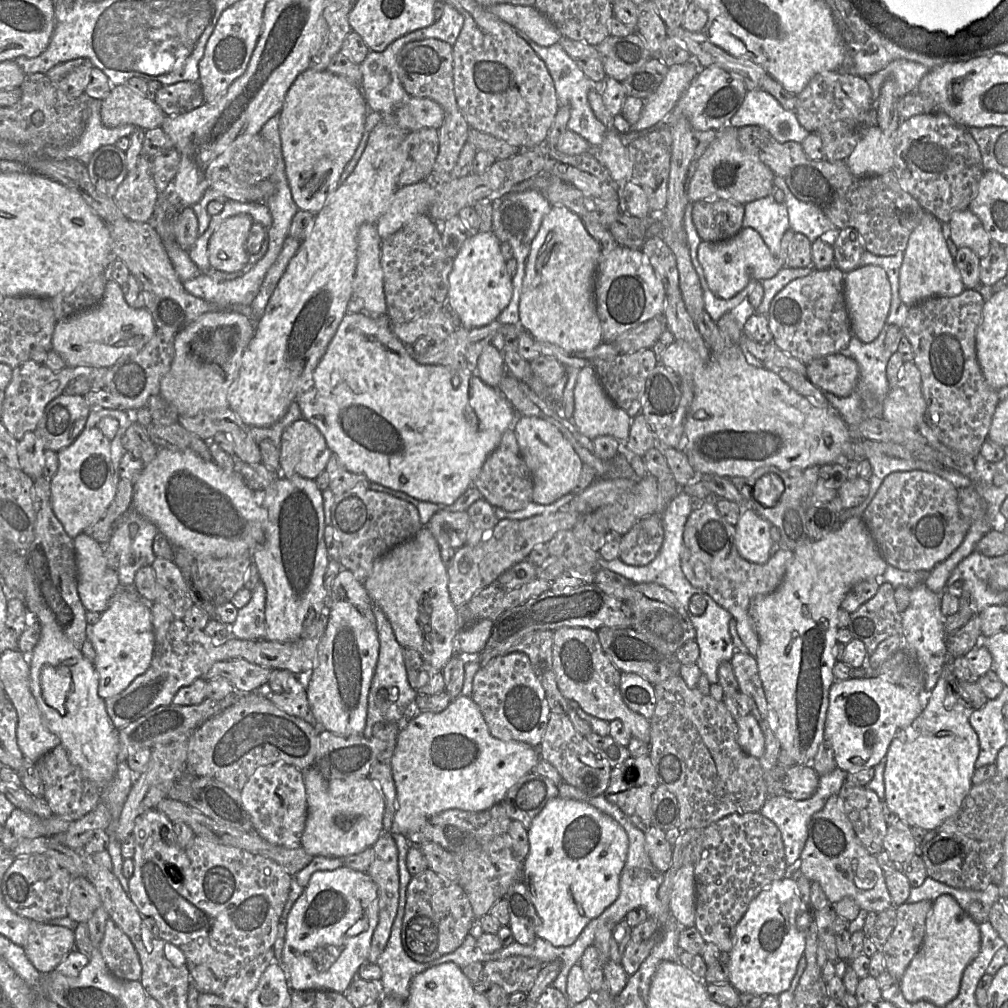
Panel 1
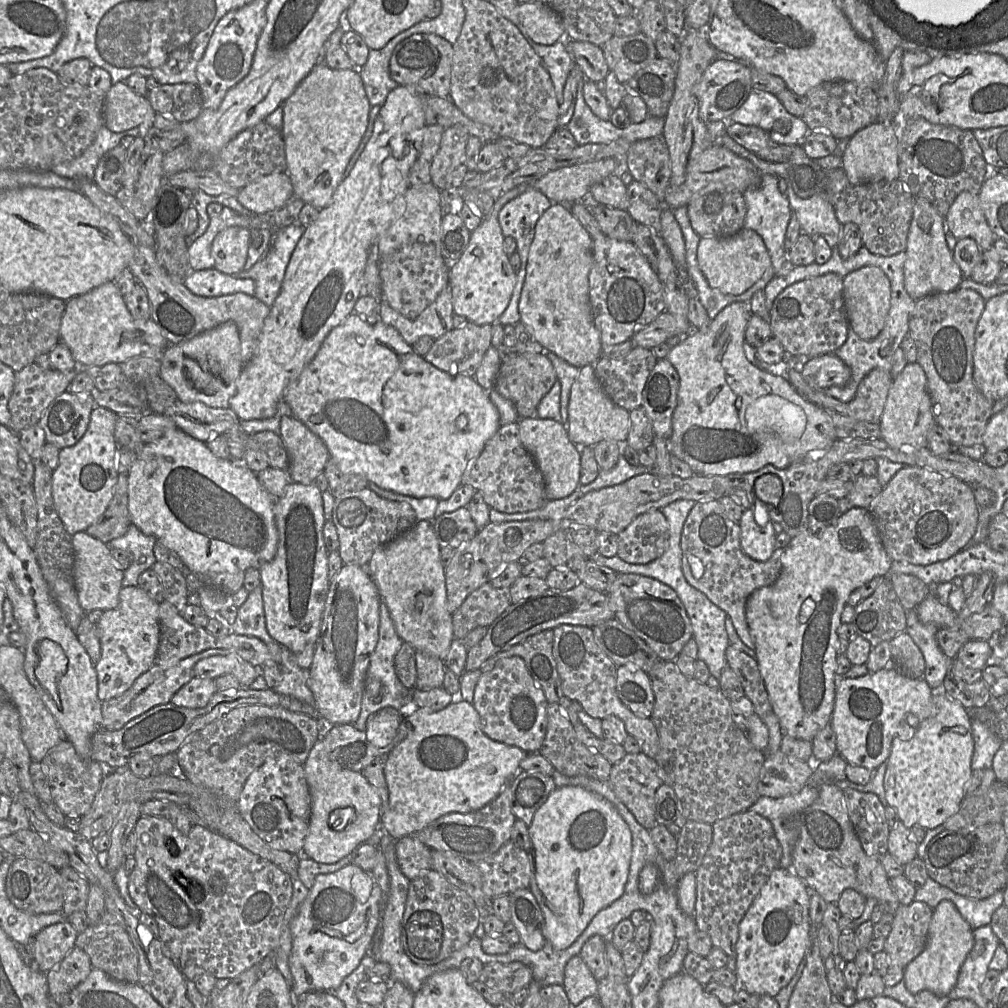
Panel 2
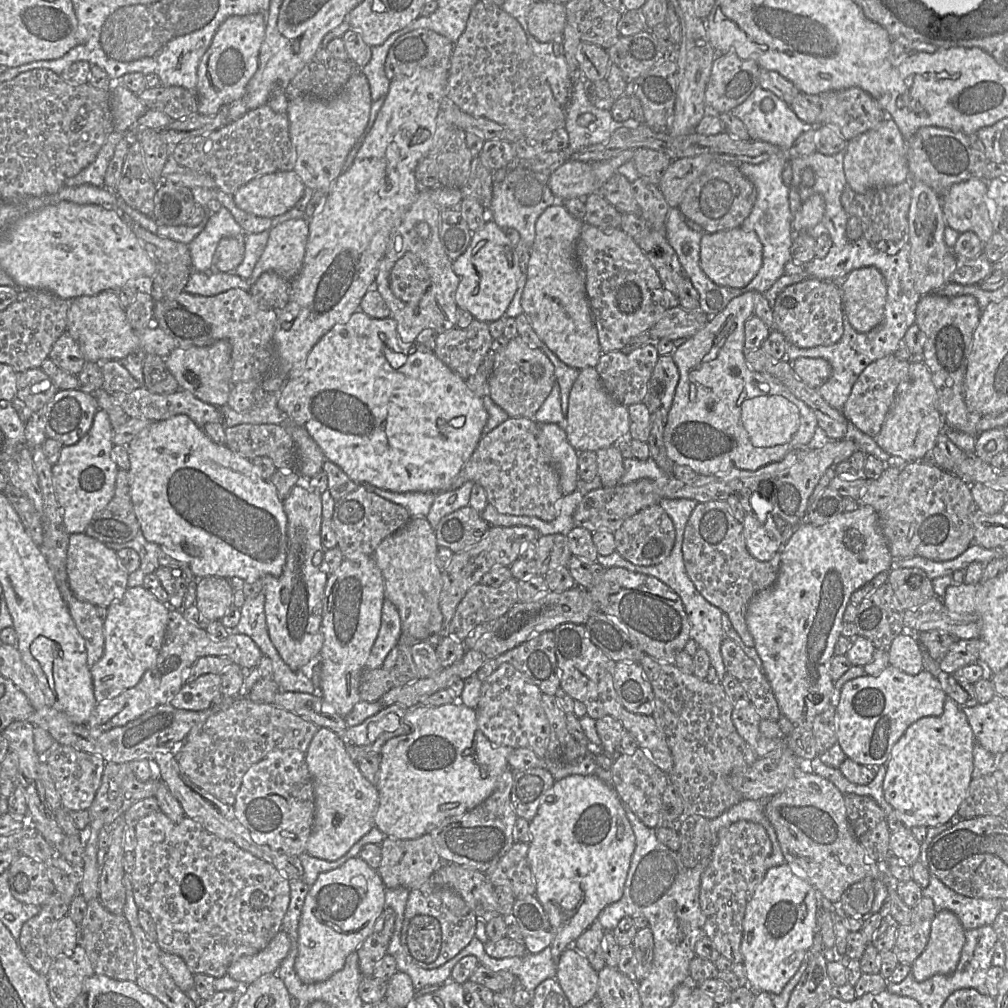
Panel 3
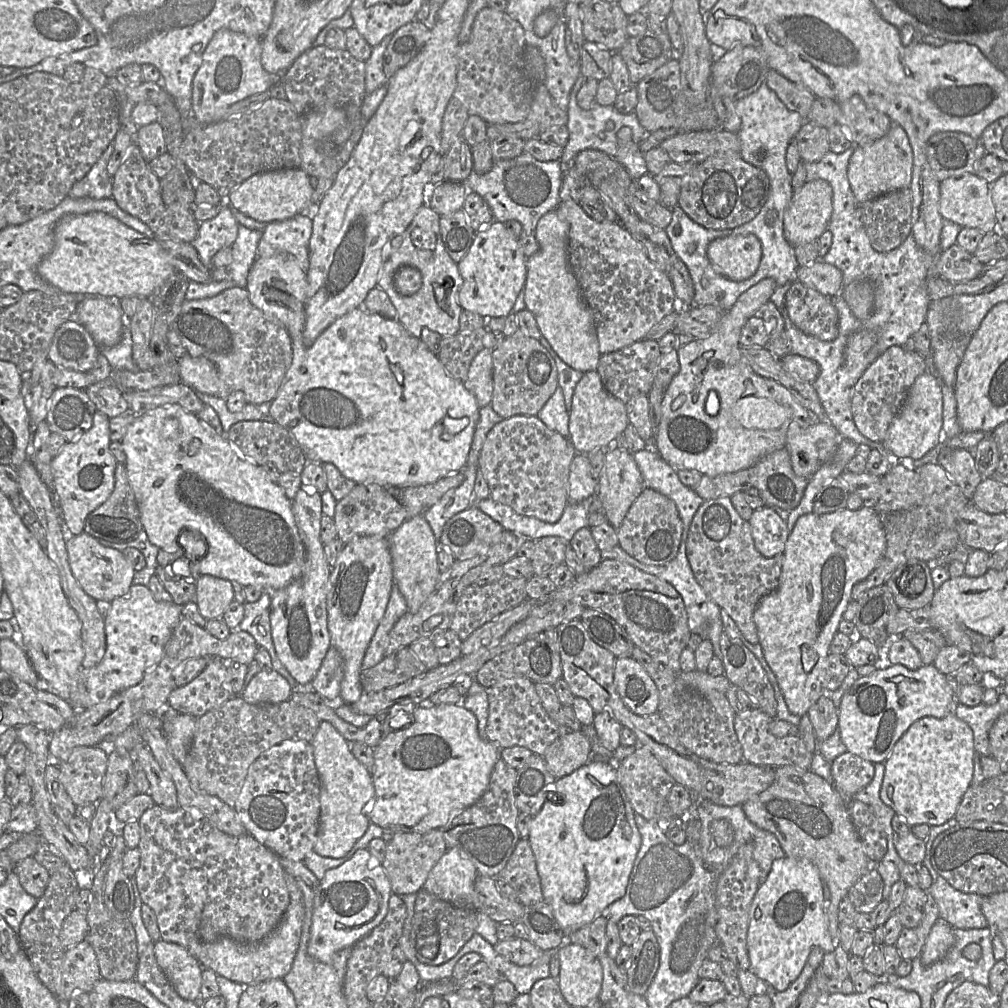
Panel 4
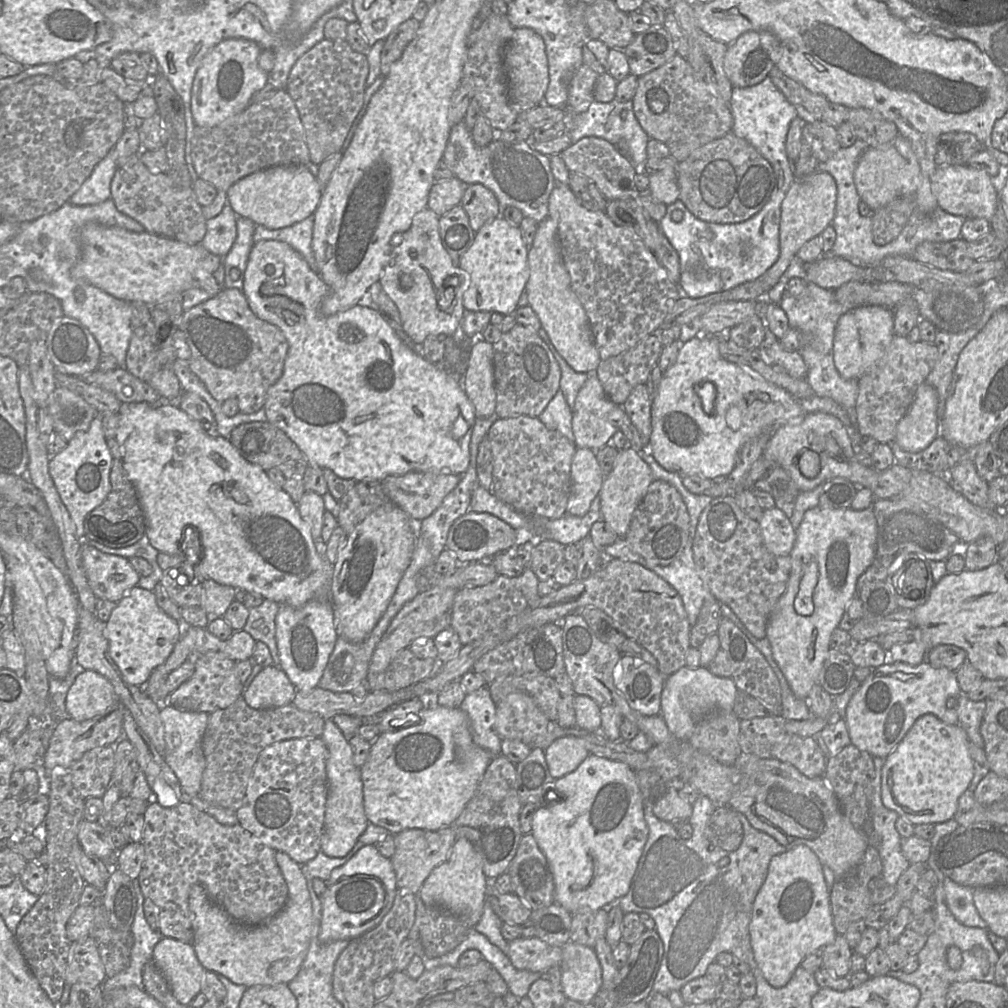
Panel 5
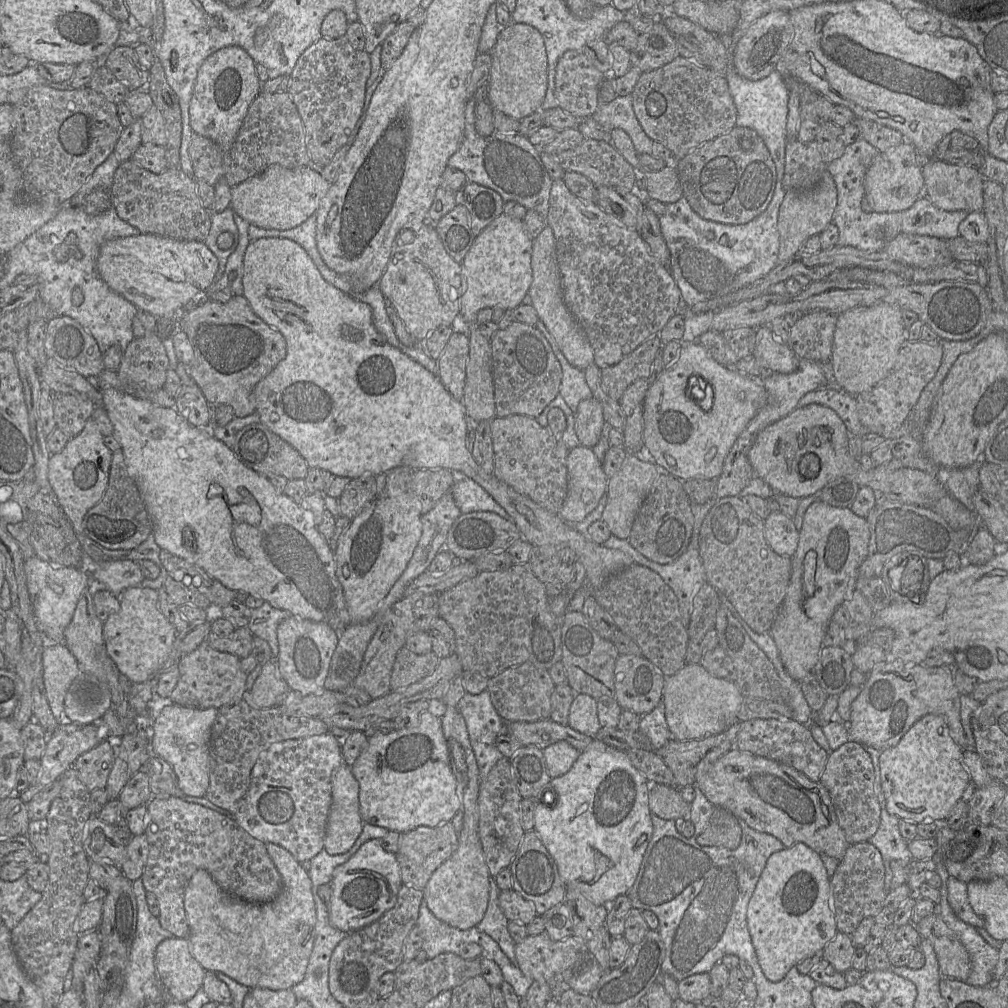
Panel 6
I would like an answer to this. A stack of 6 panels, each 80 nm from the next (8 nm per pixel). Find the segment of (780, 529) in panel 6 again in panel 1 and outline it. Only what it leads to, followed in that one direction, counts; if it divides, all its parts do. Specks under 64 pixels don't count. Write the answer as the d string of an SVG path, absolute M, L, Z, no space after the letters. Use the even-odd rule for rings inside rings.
M742 507L735 525L736 548L742 558L756 564L764 564L769 560L773 545L771 526L768 520L760 517L751 507Z

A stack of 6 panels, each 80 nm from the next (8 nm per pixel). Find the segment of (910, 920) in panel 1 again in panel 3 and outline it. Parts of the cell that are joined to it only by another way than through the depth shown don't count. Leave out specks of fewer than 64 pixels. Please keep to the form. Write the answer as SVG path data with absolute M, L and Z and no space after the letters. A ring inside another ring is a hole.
M923 896L912 908L910 923L898 925L897 939L892 951L899 963L912 965L922 954L928 944L935 915L933 900Z

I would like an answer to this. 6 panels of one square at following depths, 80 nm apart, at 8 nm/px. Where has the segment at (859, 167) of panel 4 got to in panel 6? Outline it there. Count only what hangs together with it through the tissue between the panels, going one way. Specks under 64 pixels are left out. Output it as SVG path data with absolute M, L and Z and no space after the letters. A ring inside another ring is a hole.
M903 141L886 152L879 152L865 174L864 188L873 210L878 213L907 210L920 197L925 197L922 161L913 145Z

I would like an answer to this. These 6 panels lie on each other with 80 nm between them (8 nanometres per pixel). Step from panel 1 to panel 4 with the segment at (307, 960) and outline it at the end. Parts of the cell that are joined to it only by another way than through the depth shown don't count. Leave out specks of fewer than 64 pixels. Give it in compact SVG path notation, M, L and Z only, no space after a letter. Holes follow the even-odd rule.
M368 848L357 850L345 863L327 870L319 885L313 890L312 923L307 951L310 957L323 963L330 962L339 950L351 948L379 925L388 912L392 895L391 884L383 865L371 855Z

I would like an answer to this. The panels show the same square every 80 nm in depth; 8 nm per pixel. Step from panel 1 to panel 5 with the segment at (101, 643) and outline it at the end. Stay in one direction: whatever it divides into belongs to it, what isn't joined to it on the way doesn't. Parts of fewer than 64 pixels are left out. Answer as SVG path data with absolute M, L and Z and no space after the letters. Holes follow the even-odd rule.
M134 586L117 602L106 622L109 653L123 679L144 686L152 671L165 663L183 634L183 624L168 616L156 602L153 591ZM84 669L67 692L65 710L68 717L85 721L104 715L118 702L109 680L94 670Z

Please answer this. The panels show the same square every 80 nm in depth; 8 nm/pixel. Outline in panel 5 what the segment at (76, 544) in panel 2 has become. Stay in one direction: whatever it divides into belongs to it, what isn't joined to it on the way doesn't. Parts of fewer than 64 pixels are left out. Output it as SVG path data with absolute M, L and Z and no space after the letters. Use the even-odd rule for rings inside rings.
M83 543L82 563L88 585L97 599L118 602L137 583L140 575L129 559L103 553Z

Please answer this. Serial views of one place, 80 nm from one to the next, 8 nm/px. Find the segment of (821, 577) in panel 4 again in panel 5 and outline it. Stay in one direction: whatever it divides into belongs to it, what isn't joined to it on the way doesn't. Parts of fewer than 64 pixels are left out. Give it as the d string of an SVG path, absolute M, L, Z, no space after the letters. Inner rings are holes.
M817 506L804 513L789 555L791 570L787 587L773 608L766 628L766 638L771 644L773 658L797 698L806 699L811 688L819 683L819 675L830 649L831 635L839 626L848 604L857 595L858 578L872 564L876 543L877 522L872 508L856 511L850 507L825 509Z

